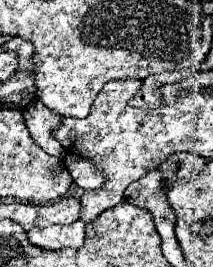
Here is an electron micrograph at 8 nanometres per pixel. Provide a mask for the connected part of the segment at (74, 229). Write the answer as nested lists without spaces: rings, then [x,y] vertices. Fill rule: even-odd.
[[[75,221],[72,225],[52,225],[46,229],[32,229],[28,231],[28,241],[40,249],[60,251],[66,247],[80,249],[85,240],[85,223]]]

